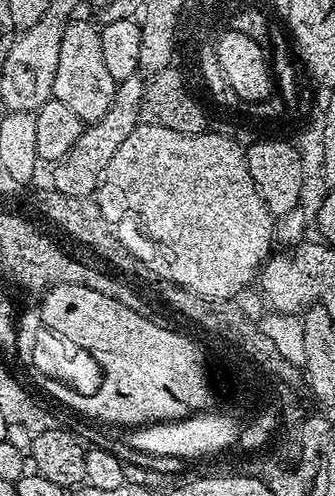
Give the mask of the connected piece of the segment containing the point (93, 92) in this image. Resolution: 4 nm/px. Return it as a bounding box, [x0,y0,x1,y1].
[53,20,118,123]

